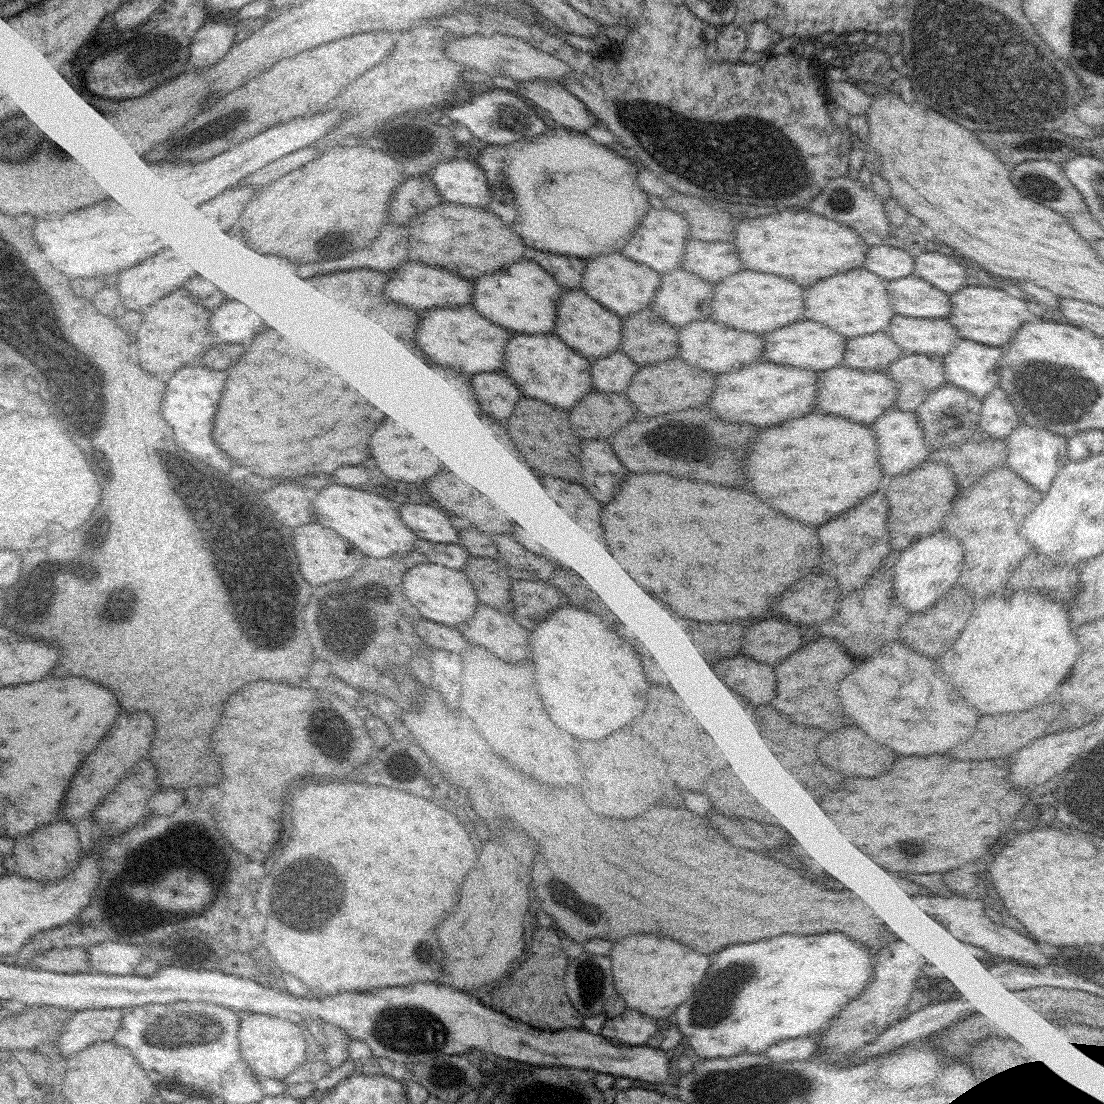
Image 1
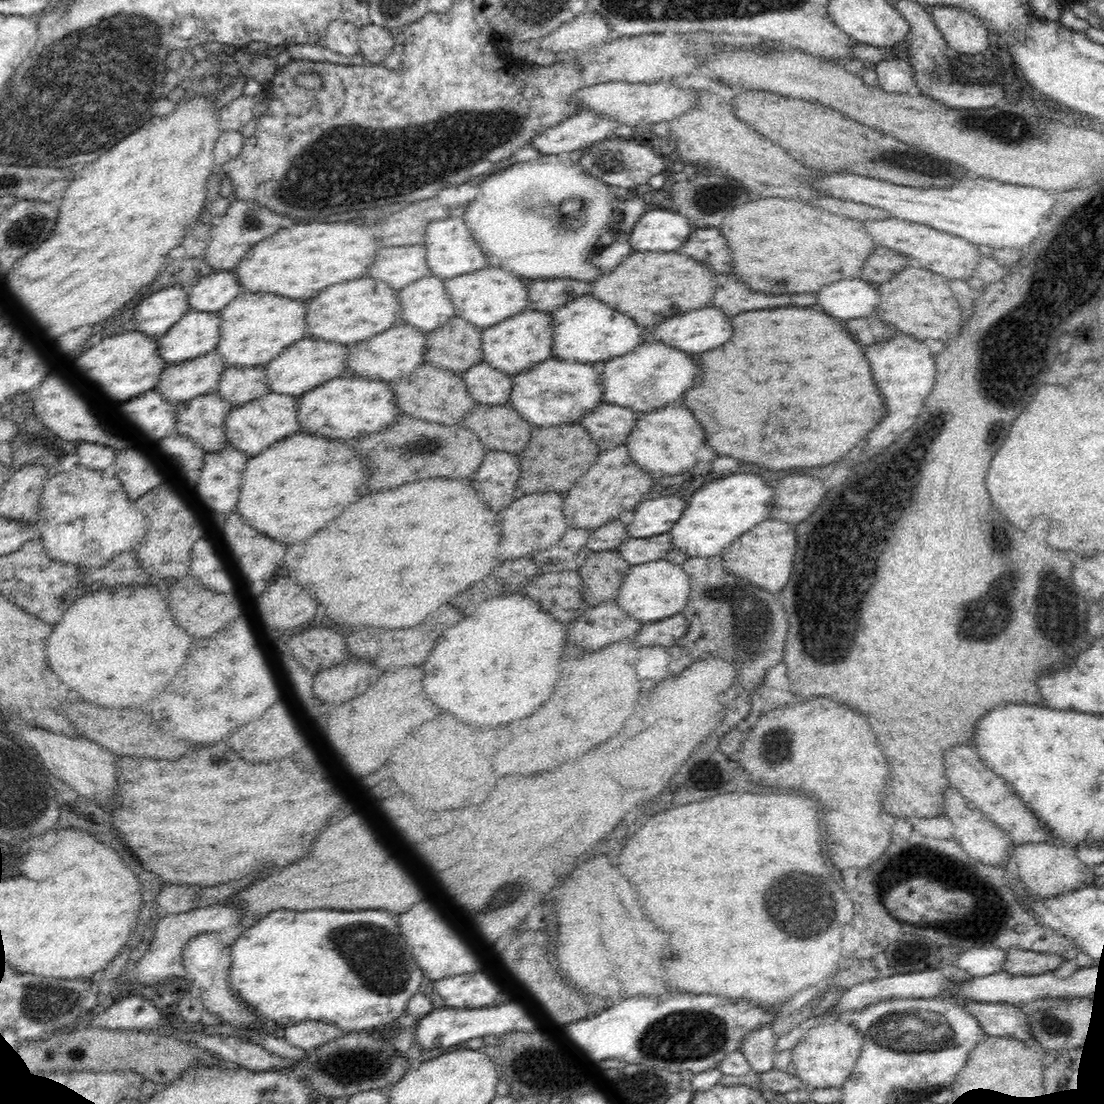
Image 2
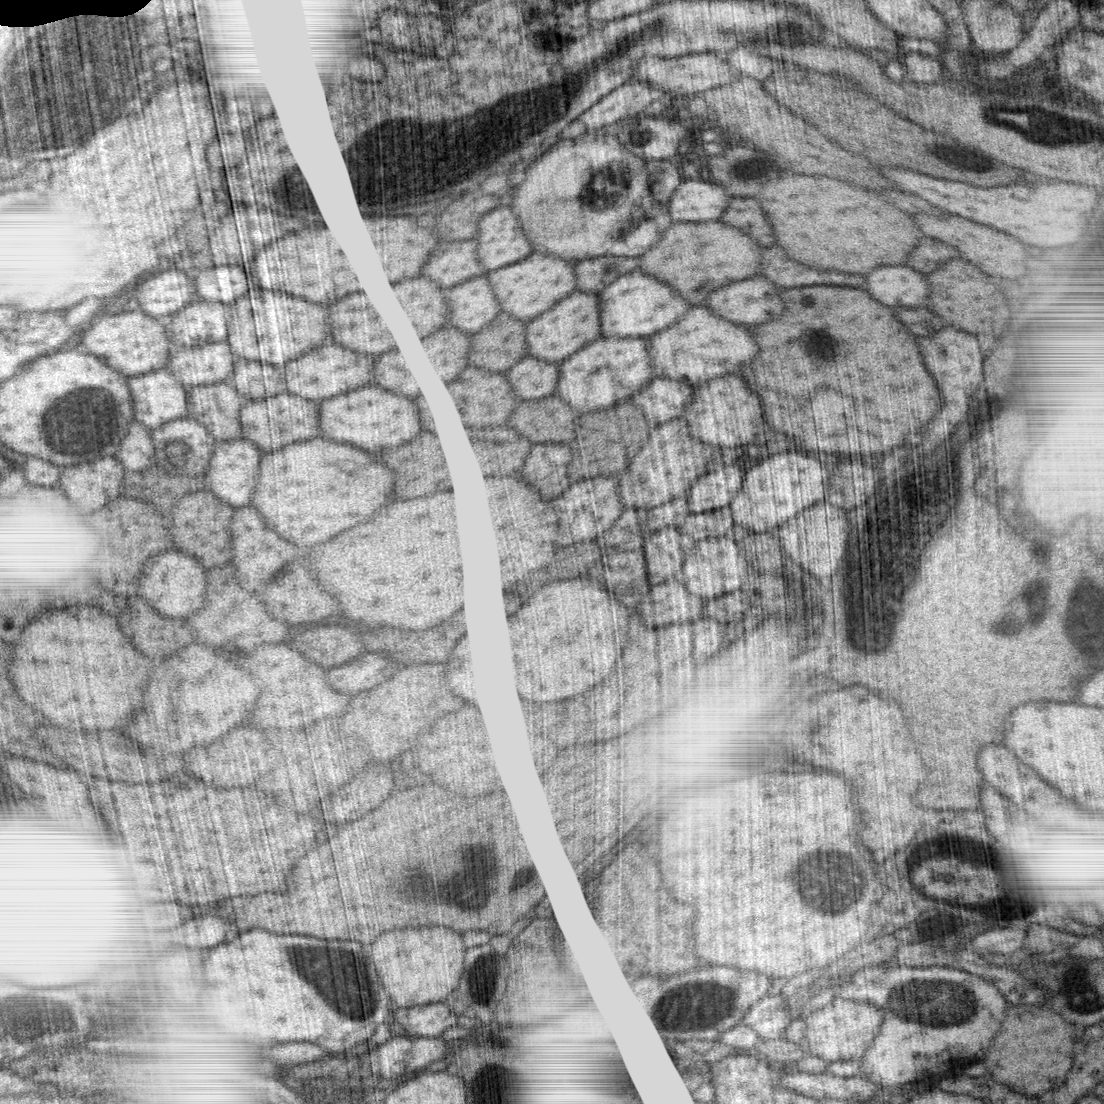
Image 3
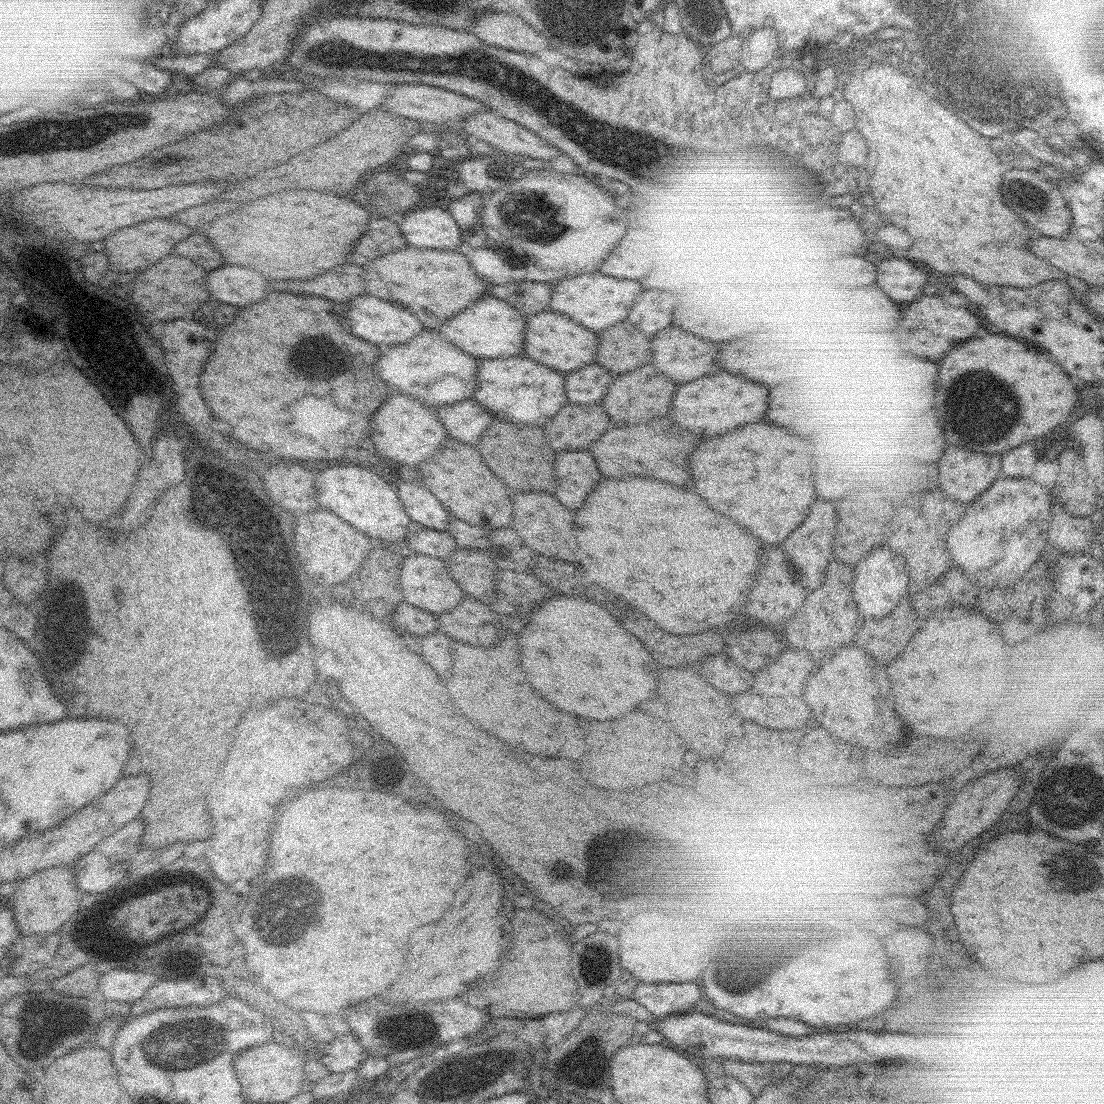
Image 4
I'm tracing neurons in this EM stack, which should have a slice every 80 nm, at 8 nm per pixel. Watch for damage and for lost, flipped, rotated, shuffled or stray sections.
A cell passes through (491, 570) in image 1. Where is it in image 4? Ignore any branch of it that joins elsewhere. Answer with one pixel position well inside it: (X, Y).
(473, 571)

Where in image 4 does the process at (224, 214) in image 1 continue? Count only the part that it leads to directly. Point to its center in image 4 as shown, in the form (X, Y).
(131, 249)

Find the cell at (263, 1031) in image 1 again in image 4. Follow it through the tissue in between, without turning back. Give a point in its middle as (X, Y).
(271, 1074)

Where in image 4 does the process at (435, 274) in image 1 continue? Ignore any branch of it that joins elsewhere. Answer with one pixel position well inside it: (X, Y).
(377, 322)

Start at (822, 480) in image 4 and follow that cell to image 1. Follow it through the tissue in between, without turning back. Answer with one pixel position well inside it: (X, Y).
(900, 446)

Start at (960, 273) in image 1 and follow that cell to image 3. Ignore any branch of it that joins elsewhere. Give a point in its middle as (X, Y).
(167, 294)

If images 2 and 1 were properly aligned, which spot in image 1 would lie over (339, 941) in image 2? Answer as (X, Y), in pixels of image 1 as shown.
(763, 969)

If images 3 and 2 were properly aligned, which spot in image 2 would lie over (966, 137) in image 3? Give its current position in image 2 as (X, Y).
(937, 145)

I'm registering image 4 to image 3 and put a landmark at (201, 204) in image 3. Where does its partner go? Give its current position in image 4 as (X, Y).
(873, 194)

